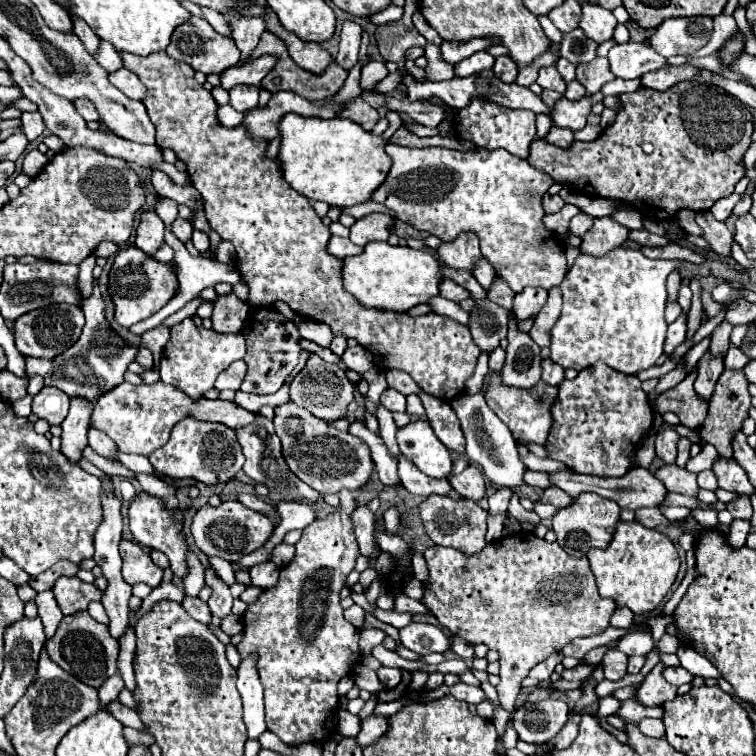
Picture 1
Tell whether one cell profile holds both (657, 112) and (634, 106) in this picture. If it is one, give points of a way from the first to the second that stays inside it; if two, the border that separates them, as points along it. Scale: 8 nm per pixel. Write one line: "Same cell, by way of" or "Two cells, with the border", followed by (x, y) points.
Same cell, by way of (645, 113)

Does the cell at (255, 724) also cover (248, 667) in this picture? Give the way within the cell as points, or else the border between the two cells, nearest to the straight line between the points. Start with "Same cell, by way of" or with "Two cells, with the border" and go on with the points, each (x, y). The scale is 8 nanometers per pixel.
Same cell, by way of (256, 696)

